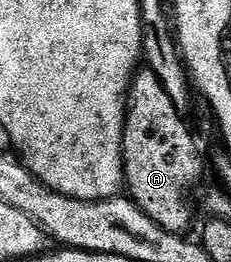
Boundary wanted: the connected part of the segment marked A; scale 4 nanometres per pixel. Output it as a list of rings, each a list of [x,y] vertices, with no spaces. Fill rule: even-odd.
[[[142,68],[129,86],[121,158],[125,161],[124,188],[132,201],[159,227],[185,235],[193,225],[189,192],[200,183],[205,165],[197,141],[181,115],[182,110],[172,102],[160,79],[150,68]]]

